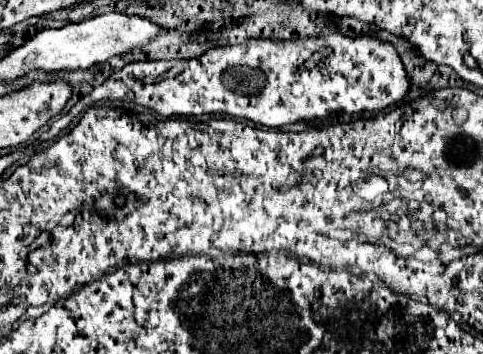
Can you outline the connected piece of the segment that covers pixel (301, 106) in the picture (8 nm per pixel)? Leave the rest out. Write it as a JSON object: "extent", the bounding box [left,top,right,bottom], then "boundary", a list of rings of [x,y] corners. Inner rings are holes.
{"extent":[105,39,411,127],"boundary":[[[257,39],[257,41],[245,41],[241,45],[227,45],[227,47],[213,47],[205,51],[197,59],[189,61],[139,61],[131,63],[125,69],[111,75],[111,79],[105,83],[105,87],[111,87],[111,97],[127,97],[127,101],[137,103],[141,107],[147,107],[155,111],[161,117],[171,115],[203,115],[203,113],[223,113],[237,119],[249,119],[255,125],[263,127],[281,127],[287,123],[295,123],[301,119],[317,119],[327,117],[333,111],[343,113],[361,113],[361,111],[381,111],[389,105],[399,103],[411,89],[411,77],[405,71],[405,65],[389,43],[389,57],[387,65],[385,61],[379,63],[379,53],[375,49],[375,77],[373,85],[355,85],[349,81],[349,75],[343,71],[337,71],[335,83],[325,85],[325,73],[323,73],[323,51],[313,53],[313,39],[305,41],[269,41],[269,39]]]}

